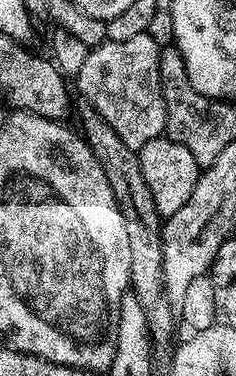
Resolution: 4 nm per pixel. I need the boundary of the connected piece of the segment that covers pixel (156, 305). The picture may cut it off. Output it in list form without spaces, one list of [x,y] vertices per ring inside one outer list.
[[[82,103],[81,107],[81,128],[80,131],[85,137],[86,144],[95,154],[103,174],[107,174],[107,186],[111,186],[111,194],[115,194],[115,202],[123,214],[123,222],[127,226],[127,246],[131,250],[131,294],[136,297],[139,306],[143,306],[143,314],[149,327],[149,338],[154,349],[160,350],[168,346],[173,336],[173,320],[175,324],[175,314],[172,305],[169,305],[165,297],[165,287],[163,286],[163,240],[161,238],[161,226],[163,218],[159,210],[155,210],[155,198],[151,198],[151,189],[147,186],[147,178],[143,178],[143,166],[140,155],[111,126],[107,126],[105,119],[97,113],[89,104]]]

